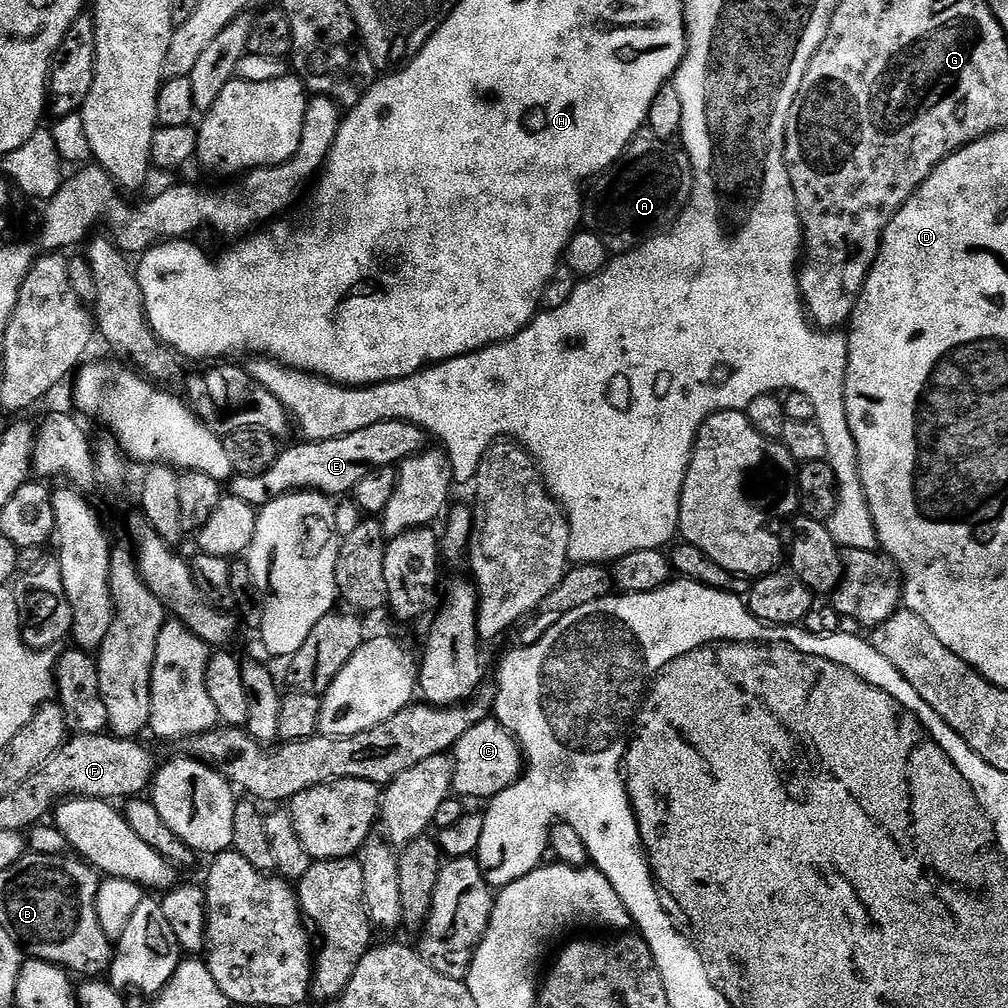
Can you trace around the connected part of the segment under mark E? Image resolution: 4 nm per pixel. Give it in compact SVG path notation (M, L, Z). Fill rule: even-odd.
M387 420L375 426L368 426L354 434L344 435L342 438L303 441L290 448L285 447L275 460L270 470L260 475L235 475L230 486L246 486L242 502L249 502L252 507L261 508L278 497L287 496L292 492L316 491L330 498L338 498L351 493L362 478L374 470L395 467L406 457L414 456L425 449L427 433L416 424L404 423L401 420ZM246 496L264 496L246 498Z

